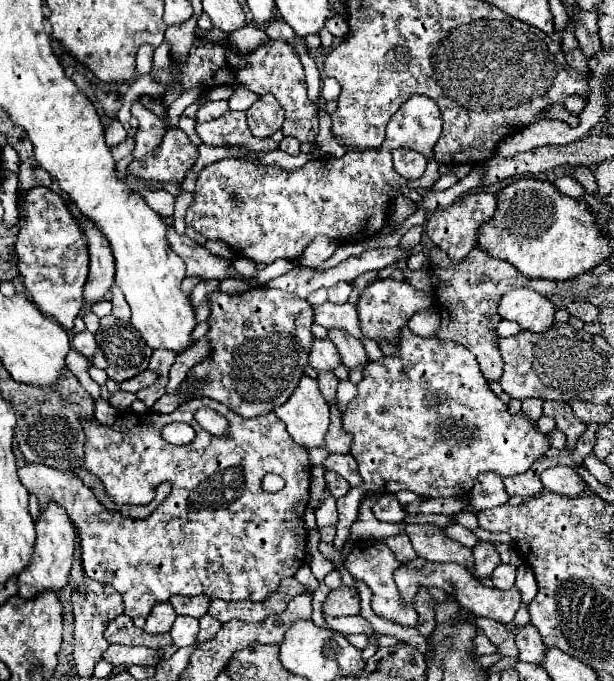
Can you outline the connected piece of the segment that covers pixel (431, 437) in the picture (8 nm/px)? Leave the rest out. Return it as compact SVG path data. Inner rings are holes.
M404 327L404 335L398 343L398 355L372 361L364 369L364 379L358 383L358 395L348 403L342 421L344 429L354 437L352 457L358 461L364 487L350 489L348 495L338 499L336 549L342 549L344 535L348 535L348 523L356 519L356 507L364 493L382 493L382 489L386 493L398 493L410 489L420 497L466 497L478 473L496 471L502 477L518 475L550 449L548 437L538 433L532 421L522 415L512 417L508 407L490 391L470 351L454 341L418 337L408 327ZM420 367L428 367L426 373L420 375Z

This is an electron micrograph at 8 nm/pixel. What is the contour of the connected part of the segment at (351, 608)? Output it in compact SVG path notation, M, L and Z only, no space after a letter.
M338 587L328 593L322 603L322 613L326 617L342 617L342 615L358 615L360 611L360 597L356 589Z

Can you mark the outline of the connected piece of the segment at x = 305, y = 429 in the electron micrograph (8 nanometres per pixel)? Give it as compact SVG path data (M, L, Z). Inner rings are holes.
M304 375L288 403L278 407L274 413L286 423L296 445L306 449L324 447L324 437L330 423L330 407L324 403L316 379Z

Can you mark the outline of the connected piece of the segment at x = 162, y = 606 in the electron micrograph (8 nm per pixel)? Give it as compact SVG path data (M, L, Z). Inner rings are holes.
M158 603L150 615L146 617L146 625L144 625L144 631L148 635L162 635L162 633L168 633L172 623L176 619L176 611L170 603Z

